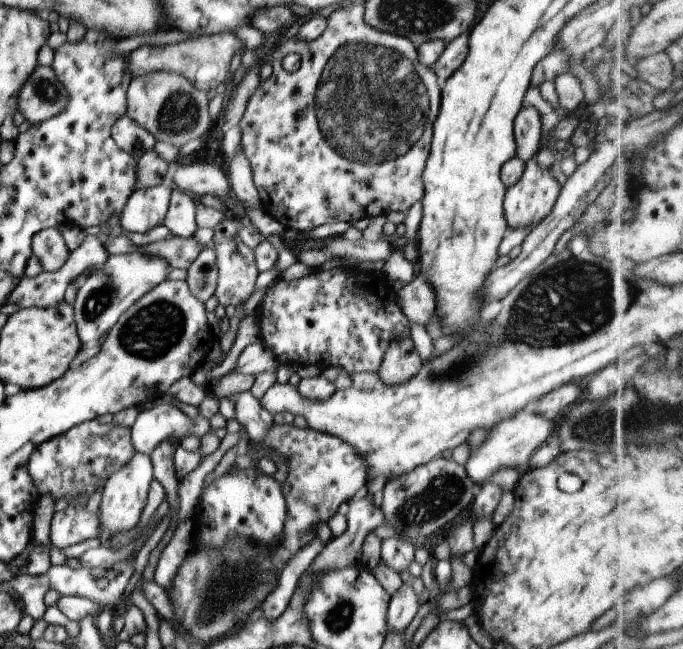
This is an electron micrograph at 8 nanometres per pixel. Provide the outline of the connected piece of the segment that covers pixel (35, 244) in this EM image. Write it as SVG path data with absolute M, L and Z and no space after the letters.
M56 229L37 232L31 242L33 255L40 261L44 271L57 271L68 260L70 251Z

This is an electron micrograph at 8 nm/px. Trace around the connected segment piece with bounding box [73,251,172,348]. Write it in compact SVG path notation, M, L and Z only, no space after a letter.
M131 252L121 255L109 255L108 260L79 285L73 309L77 333L82 348L87 342L102 340L127 308L156 286L170 278L172 267L156 254Z

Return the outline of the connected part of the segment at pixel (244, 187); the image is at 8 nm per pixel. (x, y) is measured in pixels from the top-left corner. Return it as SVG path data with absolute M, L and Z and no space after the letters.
M241 146L235 157L229 162L229 181L234 194L242 202L245 210L254 208L260 210L261 200L253 181L253 172L248 157Z

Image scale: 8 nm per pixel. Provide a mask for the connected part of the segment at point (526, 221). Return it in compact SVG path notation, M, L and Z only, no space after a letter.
M536 157L531 158L526 164L522 178L516 184L506 189L503 200L505 217L508 223L508 231L516 228L526 228L532 224L538 224L552 212L554 203L561 189L560 183L555 180L551 169L542 169L536 164Z

